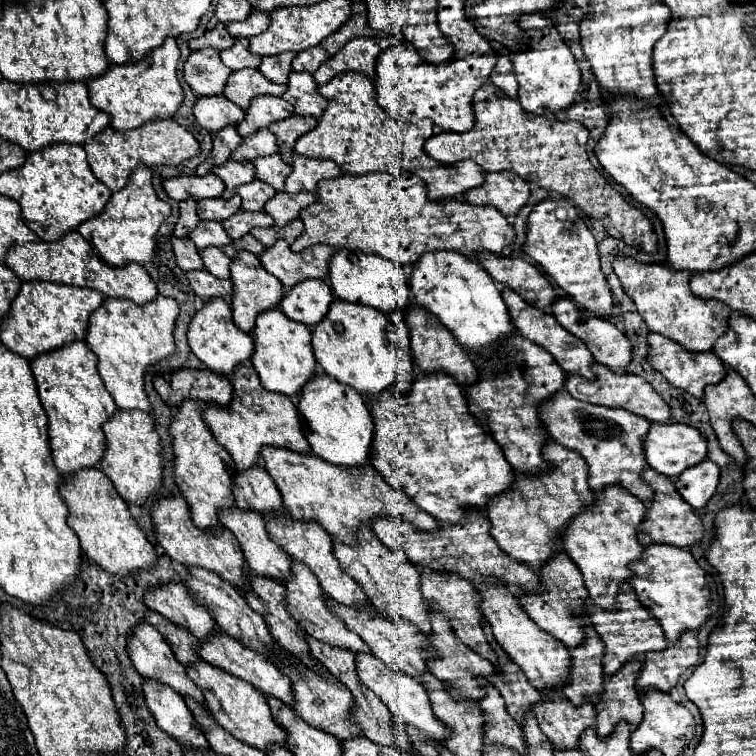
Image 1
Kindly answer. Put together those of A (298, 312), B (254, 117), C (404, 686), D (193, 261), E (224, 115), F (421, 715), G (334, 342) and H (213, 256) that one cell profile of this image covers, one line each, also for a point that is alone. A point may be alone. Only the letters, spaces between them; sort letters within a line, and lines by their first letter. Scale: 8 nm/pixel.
A
B
C F
D
E
G
H

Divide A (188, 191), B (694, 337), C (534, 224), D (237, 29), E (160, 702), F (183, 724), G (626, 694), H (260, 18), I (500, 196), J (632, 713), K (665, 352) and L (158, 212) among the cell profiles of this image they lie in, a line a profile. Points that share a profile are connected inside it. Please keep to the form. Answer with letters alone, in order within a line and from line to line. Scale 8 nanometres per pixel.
A
B
C
D H
E F
G J
I
K
L

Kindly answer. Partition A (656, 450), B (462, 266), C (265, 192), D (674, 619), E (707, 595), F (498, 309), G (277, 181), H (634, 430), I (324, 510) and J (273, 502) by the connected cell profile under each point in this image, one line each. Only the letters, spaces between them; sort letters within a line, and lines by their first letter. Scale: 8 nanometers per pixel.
A
B F
C
D E
G
H
I
J

